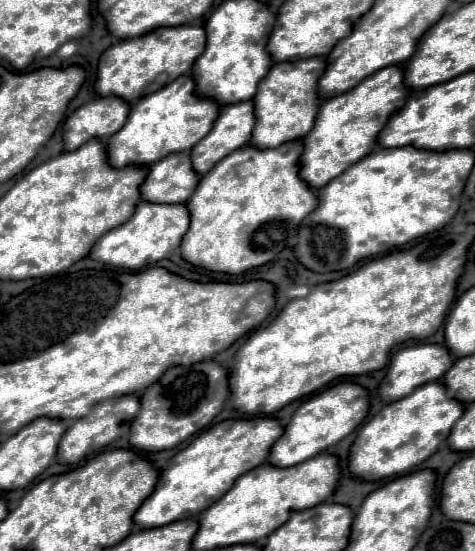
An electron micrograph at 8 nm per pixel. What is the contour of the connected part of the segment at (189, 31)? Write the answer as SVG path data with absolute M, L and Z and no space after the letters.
M175 26L159 28L155 32L143 34L131 40L119 40L109 46L97 64L97 82L95 92L99 96L117 96L129 104L135 104L139 98L157 92L165 84L173 82L177 76L183 76L191 70L193 60L205 50L205 30L201 26Z

